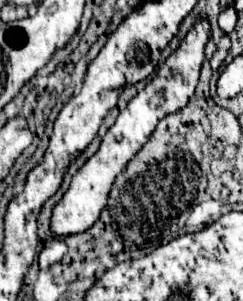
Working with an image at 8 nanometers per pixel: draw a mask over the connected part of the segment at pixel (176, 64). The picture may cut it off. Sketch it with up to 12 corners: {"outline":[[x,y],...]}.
{"outline":[[204,16],[118,114],[54,206],[56,236],[88,230],[114,178],[194,96]]}

